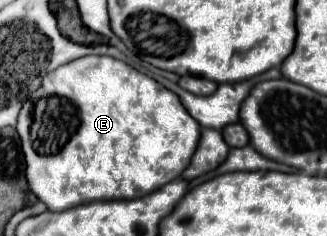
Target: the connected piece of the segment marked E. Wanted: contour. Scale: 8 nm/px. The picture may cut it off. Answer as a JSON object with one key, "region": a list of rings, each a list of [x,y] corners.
{"region":[[[84,56],[84,58],[72,60],[68,64],[62,64],[56,70],[48,72],[42,78],[40,88],[36,92],[32,92],[32,96],[28,96],[28,100],[24,102],[24,106],[18,114],[16,130],[18,130],[18,136],[20,136],[20,146],[22,146],[22,152],[24,152],[24,160],[26,160],[28,186],[36,194],[36,198],[42,200],[48,206],[48,210],[54,210],[54,212],[68,210],[68,208],[74,208],[78,204],[86,204],[86,202],[94,202],[94,200],[140,198],[140,196],[150,194],[152,190],[158,190],[160,186],[168,184],[170,180],[174,180],[182,174],[182,170],[190,164],[190,158],[192,158],[192,154],[196,150],[196,144],[198,144],[198,138],[200,138],[200,124],[196,124],[196,120],[192,120],[192,116],[188,116],[188,112],[184,110],[184,106],[180,104],[180,100],[174,92],[170,92],[168,88],[164,88],[156,80],[148,78],[146,74],[134,70],[126,62],[116,60],[112,56]]]}

